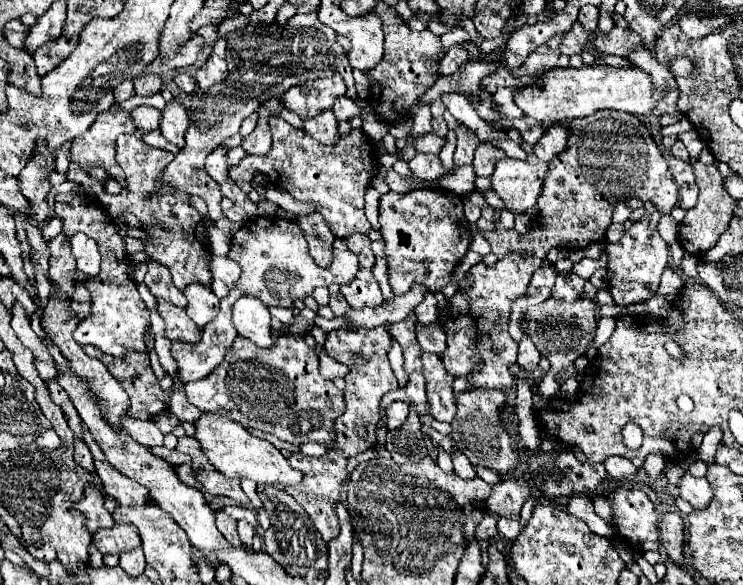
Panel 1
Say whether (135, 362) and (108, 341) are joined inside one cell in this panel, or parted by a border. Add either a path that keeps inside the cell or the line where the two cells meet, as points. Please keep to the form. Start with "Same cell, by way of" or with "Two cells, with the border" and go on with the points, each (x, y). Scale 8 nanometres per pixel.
Two cells, with the border (83, 346), (93, 345), (104, 354), (115, 357), (124, 357), (131, 351), (146, 351)

